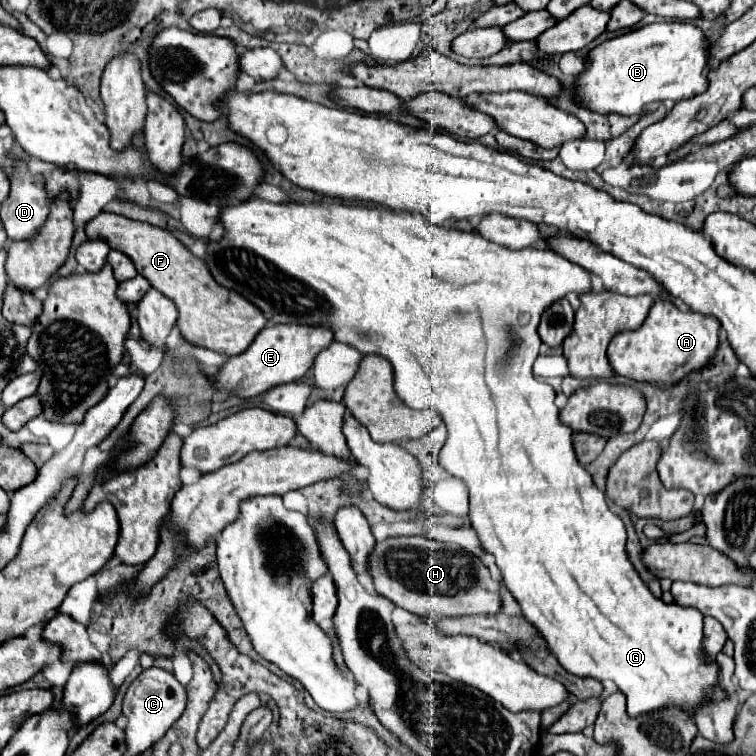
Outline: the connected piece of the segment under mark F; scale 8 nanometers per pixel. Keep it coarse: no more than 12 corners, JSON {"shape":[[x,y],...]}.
{"shape":[[101,212],[87,240],[125,252],[175,302],[183,338],[245,352],[267,316],[175,236]]}

